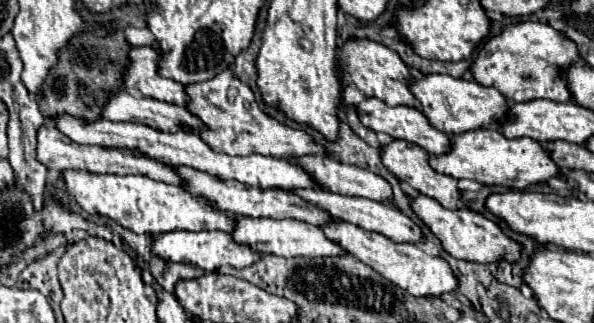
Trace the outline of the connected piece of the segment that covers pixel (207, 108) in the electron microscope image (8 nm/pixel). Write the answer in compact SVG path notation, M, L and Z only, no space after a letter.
M224 70L222 74L218 74L212 80L206 80L202 84L190 84L186 86L186 96L190 96L190 104L186 104L186 108L190 108L190 112L194 112L194 116L198 116L202 120L202 124L206 124L206 128L202 128L202 132L194 132L198 134L202 140L206 140L206 144L210 144L210 148L214 148L216 152L226 152L226 154L264 154L264 156L274 156L274 158L296 158L302 154L322 154L322 148L318 144L314 144L314 140L304 132L304 130L294 130L288 128L280 122L276 122L274 118L270 118L256 102L252 90L242 84L238 78L234 78L232 70Z

